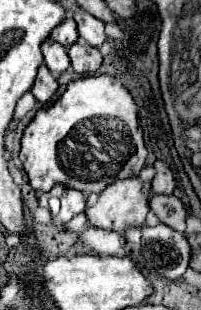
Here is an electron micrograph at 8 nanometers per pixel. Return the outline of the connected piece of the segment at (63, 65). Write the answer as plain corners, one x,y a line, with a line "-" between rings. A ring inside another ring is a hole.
45,39
43,45
41,45
41,51
43,51
43,57
45,57
45,65
49,67
49,71
55,77
61,75
69,67
67,49
61,43
57,43
53,39

